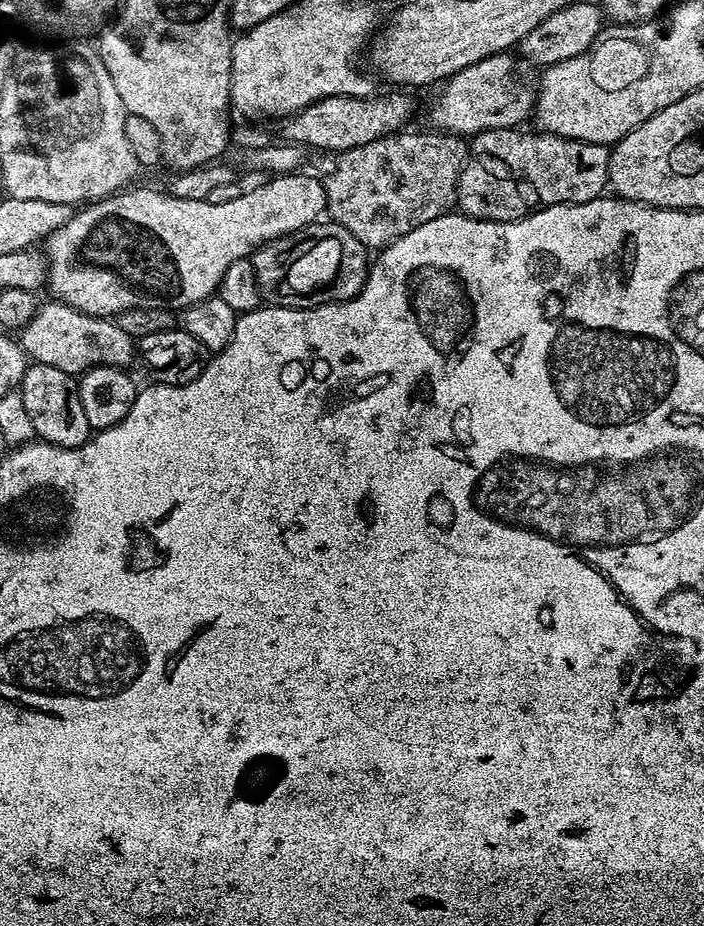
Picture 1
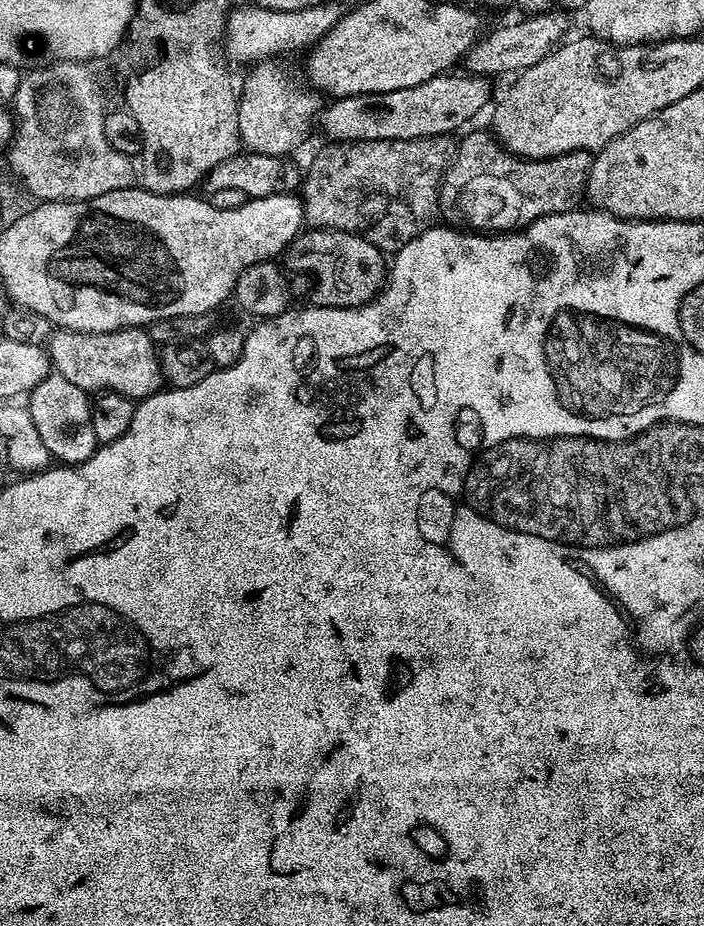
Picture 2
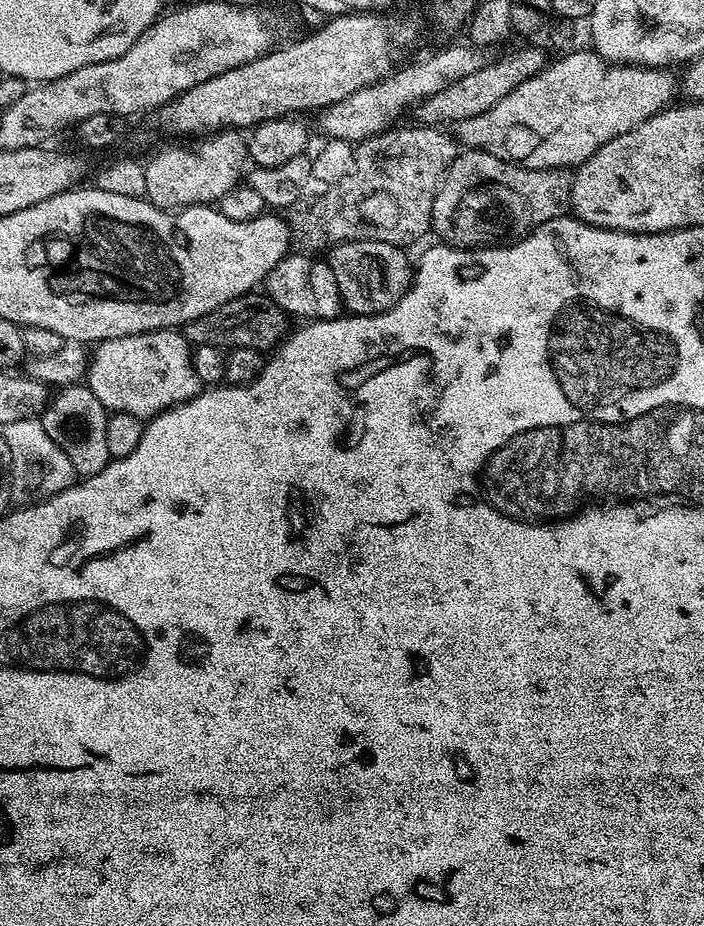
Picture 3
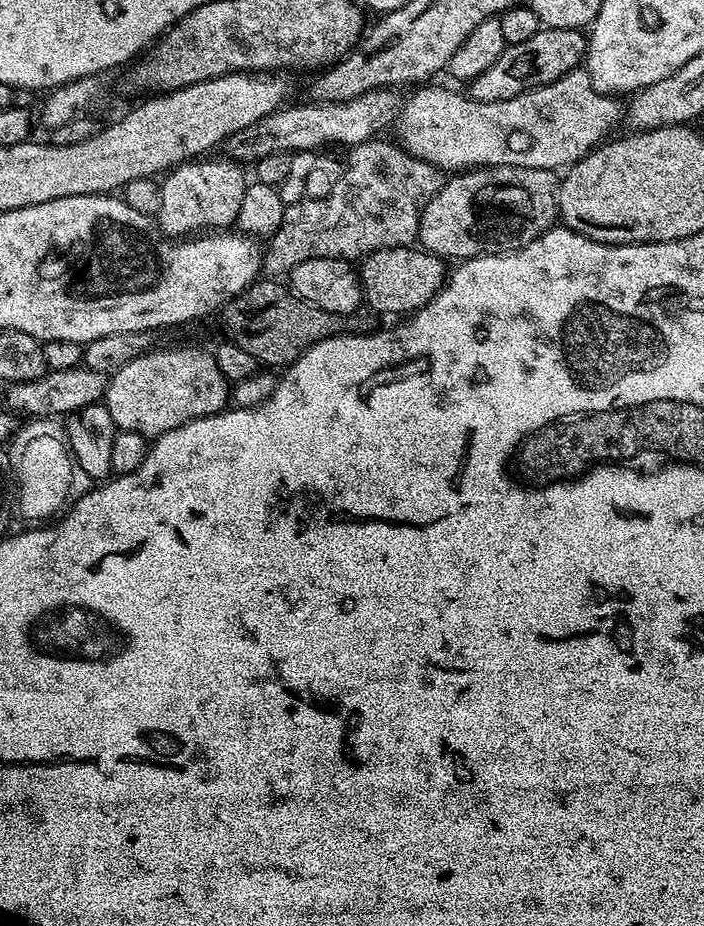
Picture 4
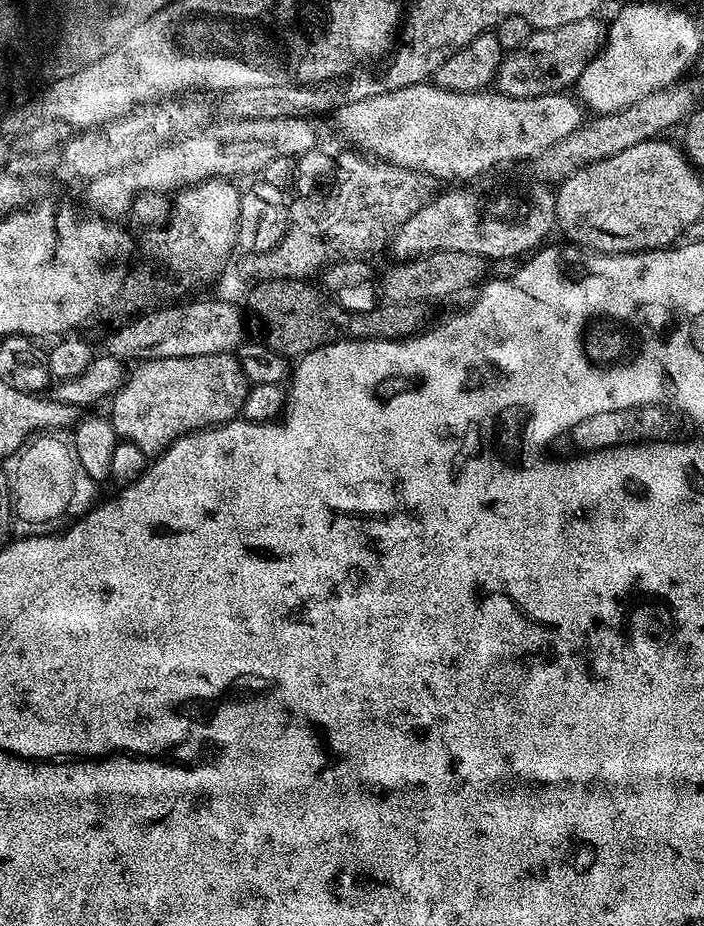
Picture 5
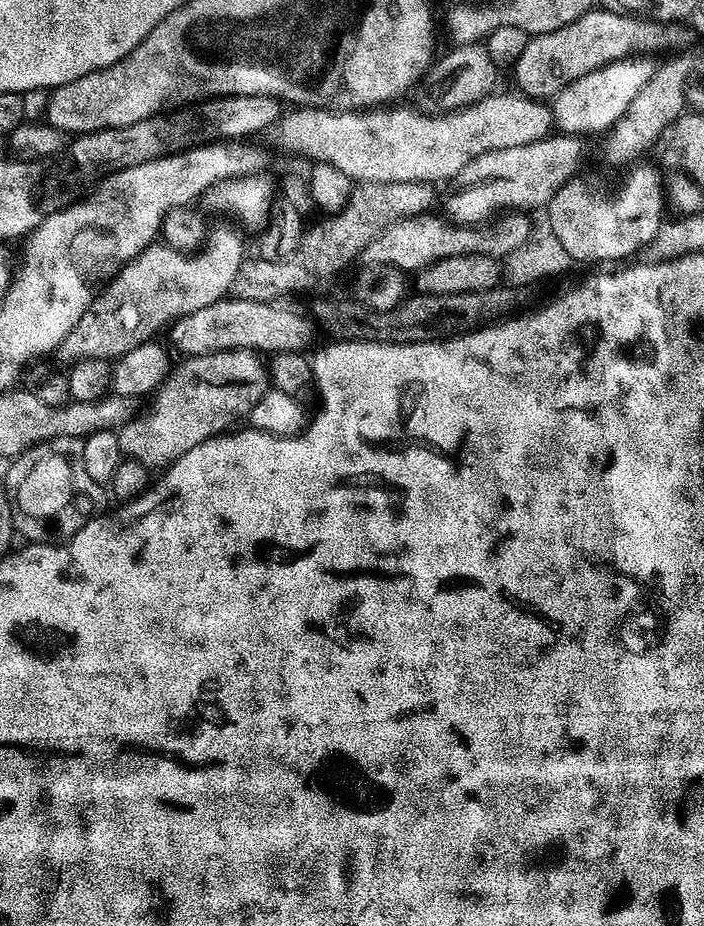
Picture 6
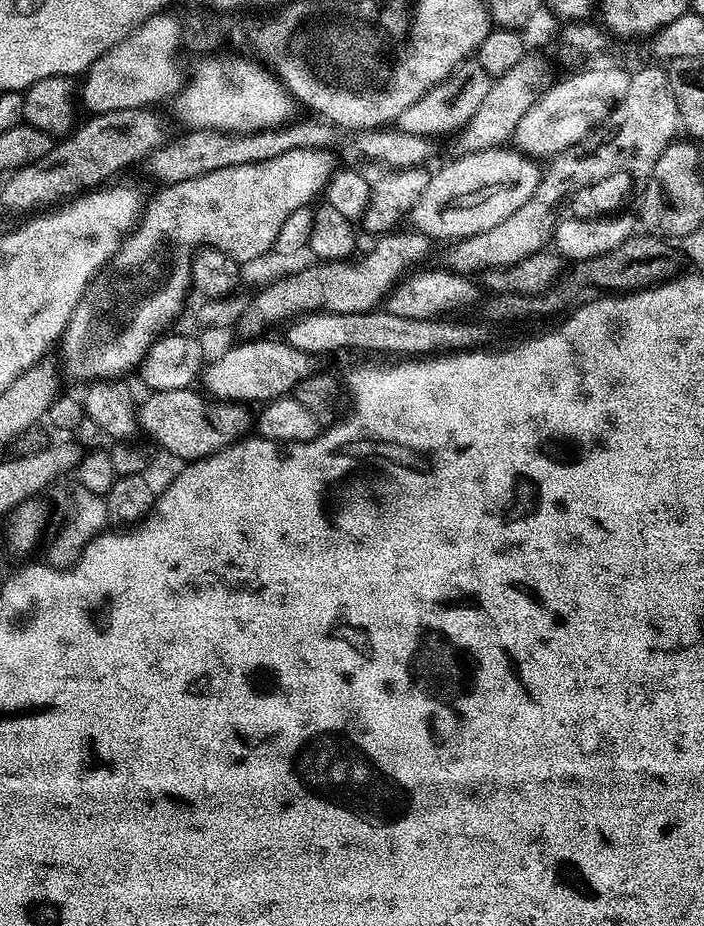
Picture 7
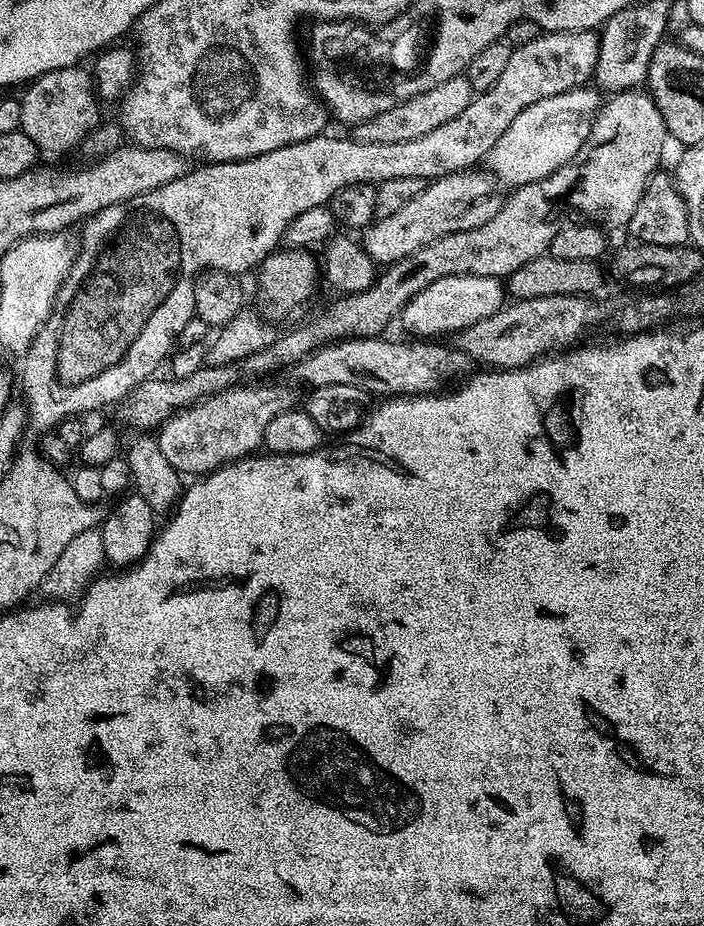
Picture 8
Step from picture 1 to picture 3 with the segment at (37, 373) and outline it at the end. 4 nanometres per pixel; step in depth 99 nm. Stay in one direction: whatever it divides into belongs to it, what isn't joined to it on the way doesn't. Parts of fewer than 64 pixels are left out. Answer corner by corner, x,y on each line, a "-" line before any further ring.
81,382
59,389
49,399
38,419
42,422
46,434
50,434
50,438
54,438
54,442
62,446
66,458
70,458
70,466
74,466
77,477
83,478
98,474
98,470
102,470
108,464
110,450
106,447
106,422
109,415
102,402
94,398
87,383

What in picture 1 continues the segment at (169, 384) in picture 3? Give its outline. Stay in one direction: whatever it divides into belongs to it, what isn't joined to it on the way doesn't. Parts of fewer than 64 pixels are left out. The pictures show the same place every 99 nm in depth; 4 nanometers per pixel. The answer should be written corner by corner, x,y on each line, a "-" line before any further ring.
63,302
47,303
37,307
36,316
18,333
18,343
29,361
54,366
76,378
97,364
127,369
128,363
137,359
137,341
118,327
115,319
82,314

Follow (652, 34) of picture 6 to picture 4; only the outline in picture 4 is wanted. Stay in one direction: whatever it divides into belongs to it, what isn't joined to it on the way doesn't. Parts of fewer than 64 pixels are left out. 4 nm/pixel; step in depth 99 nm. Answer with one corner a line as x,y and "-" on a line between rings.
541,27
540,32
527,42
507,45
490,70
484,70
470,81
467,95
478,102
502,102
521,96
532,88
541,88
562,78
567,72
577,71
585,63
587,50
588,42
581,29

